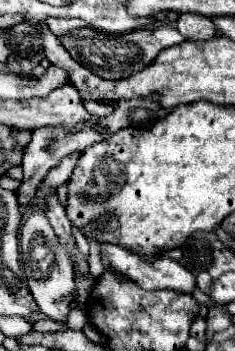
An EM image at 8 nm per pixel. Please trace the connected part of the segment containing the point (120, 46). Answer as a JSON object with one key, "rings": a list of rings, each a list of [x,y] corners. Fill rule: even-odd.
{"rings":[[[162,24],[158,28],[146,26],[142,30],[134,30],[134,32],[124,32],[124,34],[108,34],[108,32],[96,32],[92,28],[80,28],[76,32],[72,32],[76,36],[66,36],[62,40],[62,46],[74,56],[74,60],[86,64],[96,76],[104,78],[104,80],[122,80],[128,78],[136,72],[140,72],[142,68],[146,68],[148,64],[152,64],[156,60],[156,56],[160,54],[160,50],[174,46],[174,44],[182,44],[186,38],[170,24]]]}

